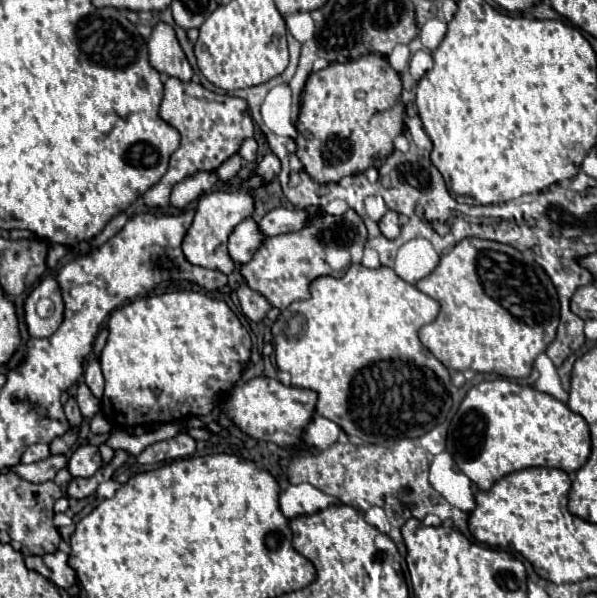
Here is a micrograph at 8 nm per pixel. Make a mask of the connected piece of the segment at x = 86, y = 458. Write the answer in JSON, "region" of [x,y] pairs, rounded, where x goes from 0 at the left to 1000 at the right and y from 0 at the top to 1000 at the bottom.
{"region":[[[134,744],[114,768],[121,798],[154,798],[171,781],[171,764],[161,744]]]}

